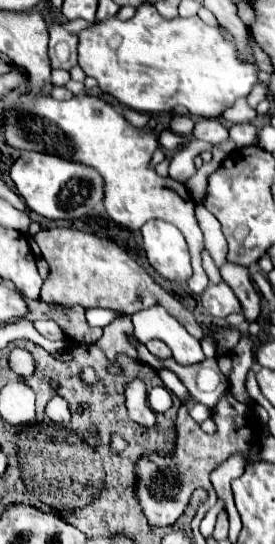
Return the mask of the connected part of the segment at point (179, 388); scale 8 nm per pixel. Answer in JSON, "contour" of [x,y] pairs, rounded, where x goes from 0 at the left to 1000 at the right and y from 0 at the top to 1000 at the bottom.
{"contour":[[[593,678],[593,682],[578,682],[578,693],[585,693],[593,708],[658,733],[658,741],[673,741],[673,744],[702,744],[709,741],[709,733],[680,733],[687,722],[680,722],[680,715],[665,711],[665,704],[651,700],[651,693],[629,682],[600,682]]]}

